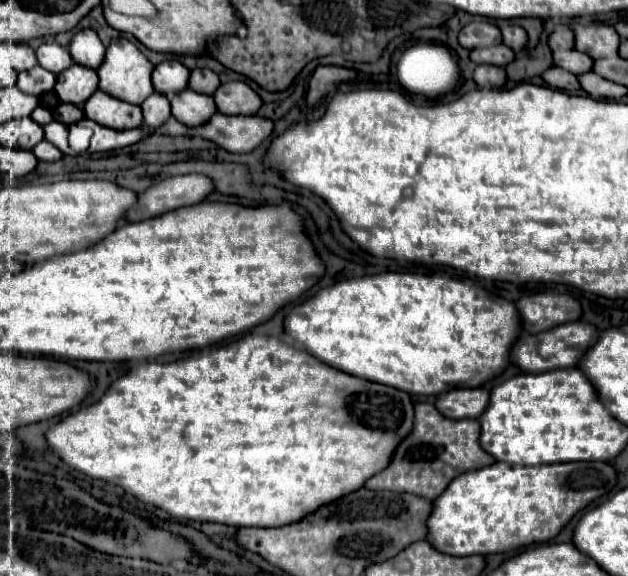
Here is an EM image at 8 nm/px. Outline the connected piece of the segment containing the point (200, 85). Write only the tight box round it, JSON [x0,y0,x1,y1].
[189,68,219,94]

